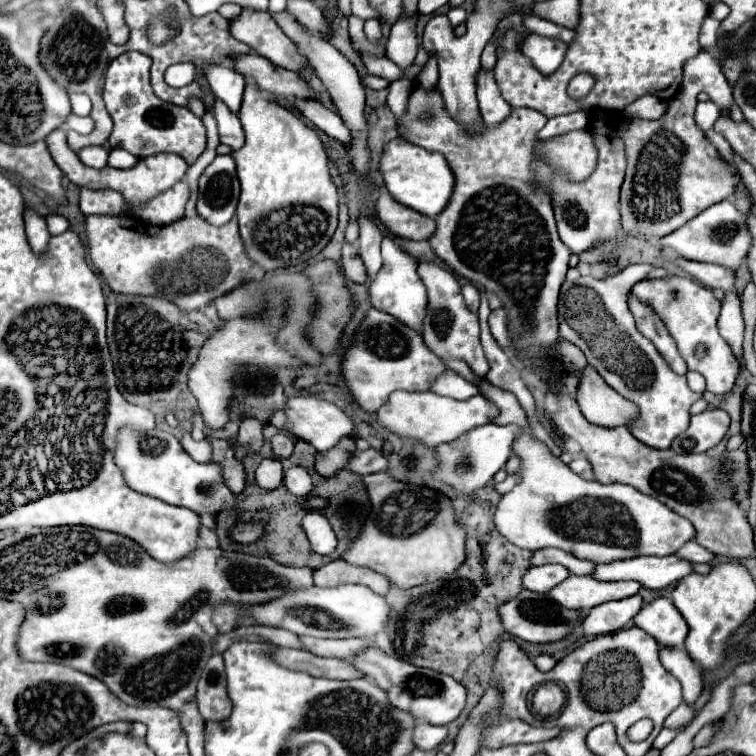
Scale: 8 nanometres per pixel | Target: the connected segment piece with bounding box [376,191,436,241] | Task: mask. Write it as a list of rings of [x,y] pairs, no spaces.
[[[386,191],[380,195],[376,211],[380,215],[380,221],[396,237],[424,241],[436,231],[436,221],[432,217],[424,217],[422,213],[416,213],[414,209],[396,203]]]

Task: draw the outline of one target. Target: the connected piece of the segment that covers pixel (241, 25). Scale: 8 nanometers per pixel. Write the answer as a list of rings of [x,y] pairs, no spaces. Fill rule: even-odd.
[[[244,9],[242,15],[232,21],[230,31],[238,41],[250,45],[258,55],[276,65],[282,65],[284,69],[298,73],[308,65],[306,57],[298,51],[294,41],[284,35],[284,31],[266,11],[258,13]]]

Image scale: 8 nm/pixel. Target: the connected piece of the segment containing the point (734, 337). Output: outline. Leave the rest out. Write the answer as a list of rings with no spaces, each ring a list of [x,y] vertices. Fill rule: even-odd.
[[[726,293],[722,299],[722,311],[718,319],[720,335],[732,347],[736,359],[742,359],[742,341],[744,341],[744,319],[740,311],[740,299],[736,293]]]

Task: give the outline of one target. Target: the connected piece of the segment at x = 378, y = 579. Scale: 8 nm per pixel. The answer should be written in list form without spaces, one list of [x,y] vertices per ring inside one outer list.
[[[338,559],[332,561],[320,569],[314,571],[314,581],[316,585],[332,587],[332,585],[346,585],[346,583],[360,583],[376,591],[378,595],[386,595],[392,587],[388,577],[368,569],[368,567],[358,567],[358,565],[348,565],[346,561]]]

